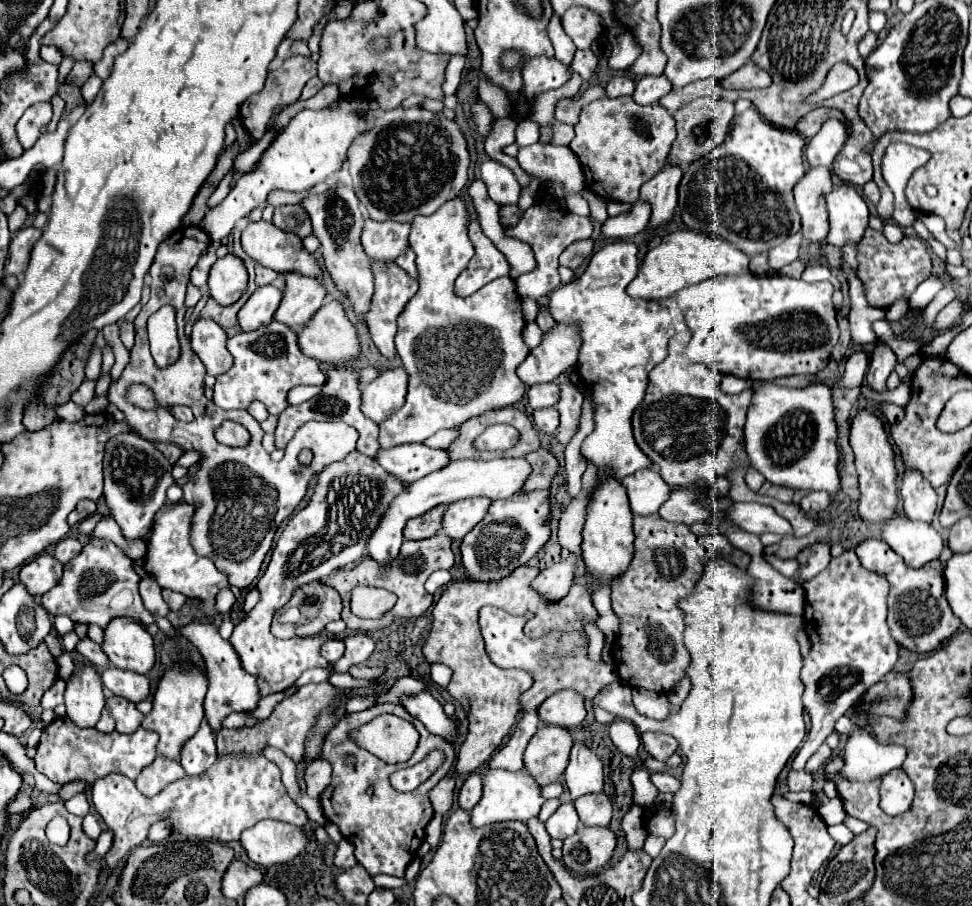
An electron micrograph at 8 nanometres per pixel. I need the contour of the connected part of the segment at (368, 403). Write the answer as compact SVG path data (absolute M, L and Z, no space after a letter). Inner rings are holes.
M401 366L381 372L371 384L363 388L363 414L377 424L389 418L405 402L407 382L409 374Z

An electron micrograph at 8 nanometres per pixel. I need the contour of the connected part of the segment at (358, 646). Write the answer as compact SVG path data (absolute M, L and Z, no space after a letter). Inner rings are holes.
M353 632L345 636L345 656L335 662L335 672L347 672L349 666L361 664L375 650L375 640L367 632Z

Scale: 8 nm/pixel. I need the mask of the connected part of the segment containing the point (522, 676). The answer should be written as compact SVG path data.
M521 566L515 568L509 576L495 582L475 582L475 580L459 580L445 586L439 602L433 606L433 624L431 632L423 644L423 656L429 664L445 664L453 670L453 678L449 684L449 694L465 708L469 718L469 734L459 748L455 774L439 780L435 788L431 788L429 799L435 814L447 814L453 806L453 790L455 776L471 774L479 766L483 766L493 752L501 746L503 738L509 734L511 726L519 714L519 696L531 688L531 674L521 670L499 670L485 652L485 642L479 632L479 608L481 606L497 606L513 616L525 616L525 634L531 638L541 638L553 628L561 628L563 632L583 630L583 618L597 618L597 610L591 604L591 594L587 586L579 580L573 584L571 592L557 604L547 604L539 598L537 592L529 588L529 582L537 576L537 568Z

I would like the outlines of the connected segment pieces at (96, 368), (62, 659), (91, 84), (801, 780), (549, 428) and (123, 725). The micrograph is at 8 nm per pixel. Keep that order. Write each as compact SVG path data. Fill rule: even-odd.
M101 342L93 346L91 354L89 354L89 364L85 368L85 376L89 378L97 378L99 372L101 372L101 356L103 356L103 348L101 348Z
M64 652L60 657L56 659L56 662L58 666L58 675L60 678L67 681L74 669L74 663L71 655L67 652Z
M89 78L87 84L81 86L81 96L83 96L83 102L85 102L83 106L89 106L89 104L93 102L93 98L95 98L95 94L99 92L101 84L103 84L103 80L99 80L99 78Z
M789 770L787 784L789 784L789 788L791 788L793 792L799 792L799 790L811 790L813 776L811 776L807 770Z
M541 408L541 410L535 410L533 412L533 422L535 422L535 428L539 432L545 432L545 434L555 434L557 426L559 426L559 412L555 408Z
M111 696L107 700L107 708L111 710L111 716L115 718L115 730L121 734L133 734L135 724L141 724L143 720L143 714L135 708L135 704L119 696Z

